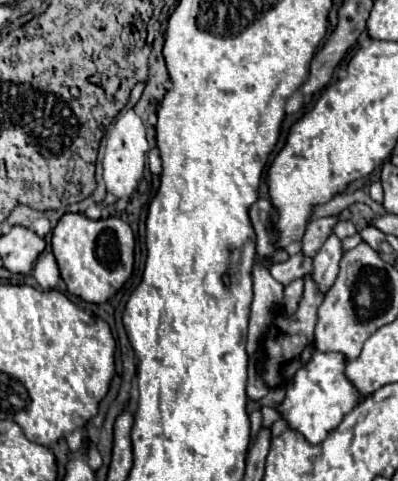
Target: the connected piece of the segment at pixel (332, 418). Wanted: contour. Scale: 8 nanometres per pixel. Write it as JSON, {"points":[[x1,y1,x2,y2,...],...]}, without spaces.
{"points":[[315,351,311,361,289,381,285,401,279,405,279,413,287,419,289,427,301,431,313,445,321,443,333,429,337,429,347,413,365,401,365,395,361,395,359,389,345,377,345,363,347,359,341,353]]}

